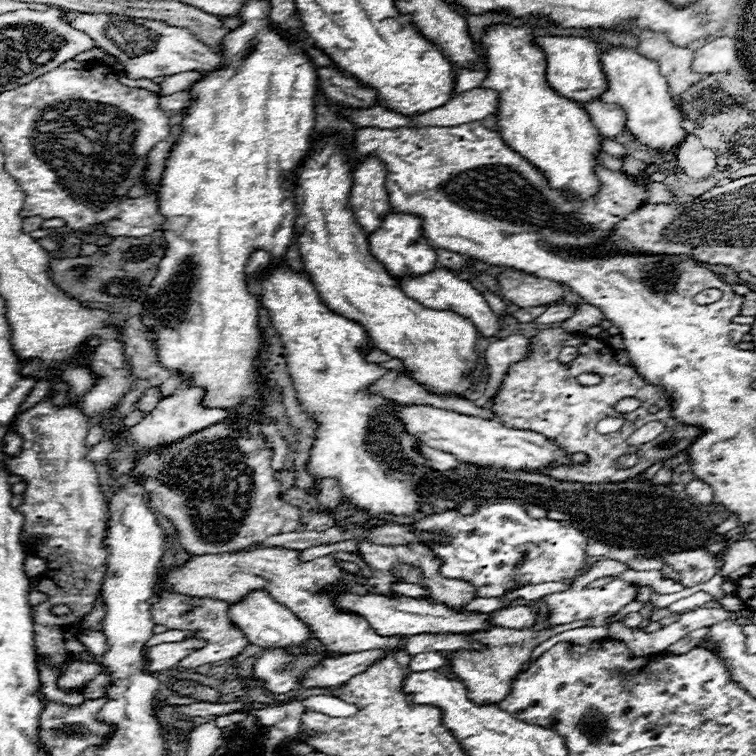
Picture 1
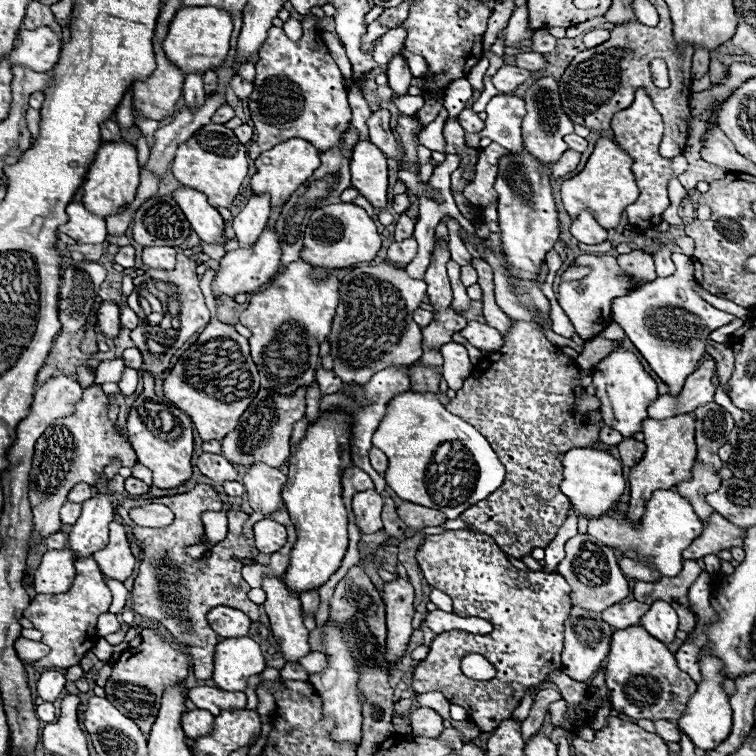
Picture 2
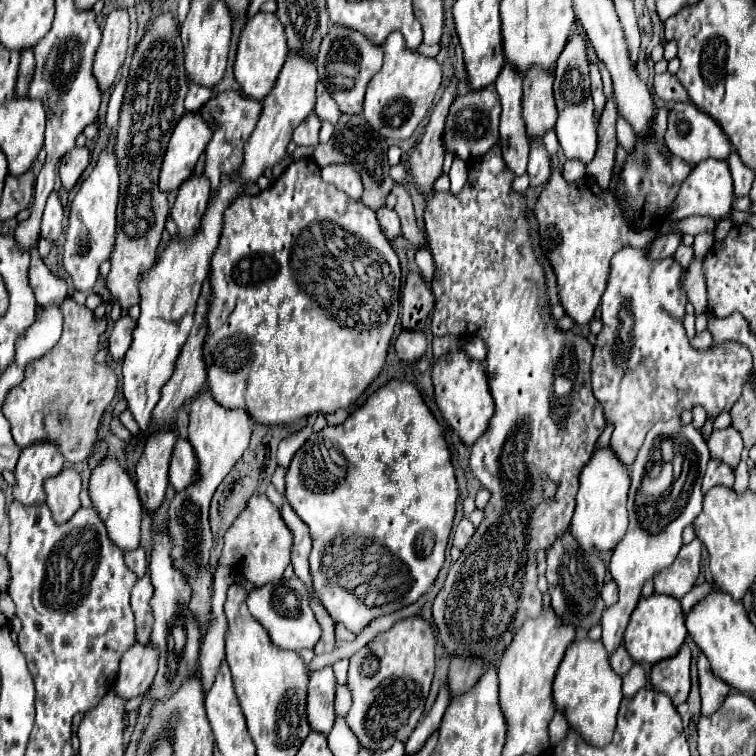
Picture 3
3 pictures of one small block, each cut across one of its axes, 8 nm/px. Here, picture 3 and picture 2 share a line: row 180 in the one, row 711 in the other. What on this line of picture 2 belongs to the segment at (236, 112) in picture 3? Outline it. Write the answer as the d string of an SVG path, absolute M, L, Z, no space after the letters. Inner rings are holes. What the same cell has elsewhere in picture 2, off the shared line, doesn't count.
M210 686L190 688L188 698L196 704L196 708L208 710L214 716L218 716L220 710L242 710L246 706L244 692L228 692L228 690L210 688Z

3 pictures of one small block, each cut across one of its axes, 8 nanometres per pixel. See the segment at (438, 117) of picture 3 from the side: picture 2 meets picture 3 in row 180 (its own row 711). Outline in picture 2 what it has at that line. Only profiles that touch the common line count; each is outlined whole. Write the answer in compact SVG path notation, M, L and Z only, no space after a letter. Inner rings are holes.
M418 708L410 714L412 734L424 736L424 738L438 738L444 730L442 716L438 716L432 708Z

